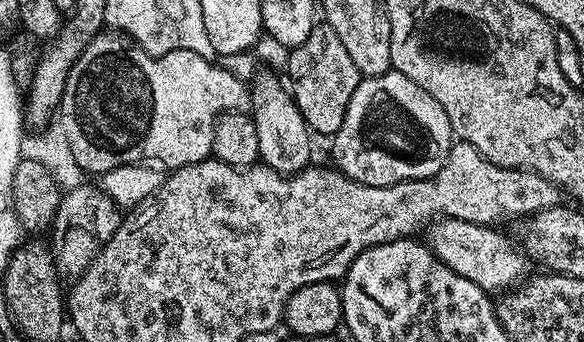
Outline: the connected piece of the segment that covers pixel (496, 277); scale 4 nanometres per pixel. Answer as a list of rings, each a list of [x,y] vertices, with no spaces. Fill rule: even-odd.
[[[441,218],[430,227],[430,230],[431,235],[425,238],[426,245],[430,246],[446,266],[453,268],[457,276],[465,276],[465,280],[473,280],[477,288],[488,292],[496,292],[495,290],[507,292],[524,281],[523,269],[529,266],[528,259],[510,237],[507,239],[499,231],[502,229],[495,226],[469,224],[456,218]]]

